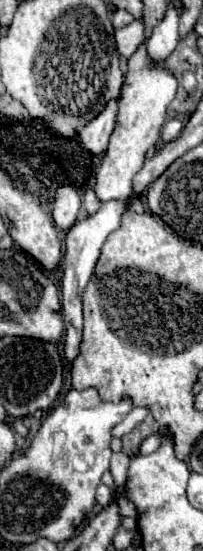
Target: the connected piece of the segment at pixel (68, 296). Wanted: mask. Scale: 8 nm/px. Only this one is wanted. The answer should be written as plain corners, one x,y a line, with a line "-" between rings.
130,199
126,201
106,201
102,203
102,207
82,219
76,221
72,225
72,229
66,235
66,255
64,255
64,277
62,277
62,315
64,315
64,323
66,323
66,335
64,335
64,355
66,359
72,363
72,359
76,359
76,355
80,355
80,339
82,339
82,291
86,287
86,283
92,277
94,265
100,257
100,249
106,243
108,235
112,231
116,231
120,227
122,215
130,209

